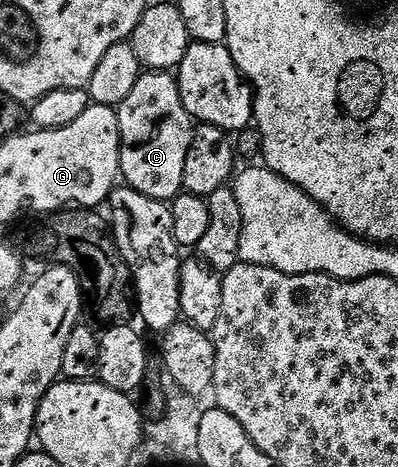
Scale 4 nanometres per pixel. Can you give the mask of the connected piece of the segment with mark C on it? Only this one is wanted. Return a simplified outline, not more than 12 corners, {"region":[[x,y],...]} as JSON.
{"region":[[141,72],[120,115],[127,188],[179,197],[194,122],[175,76]]}

